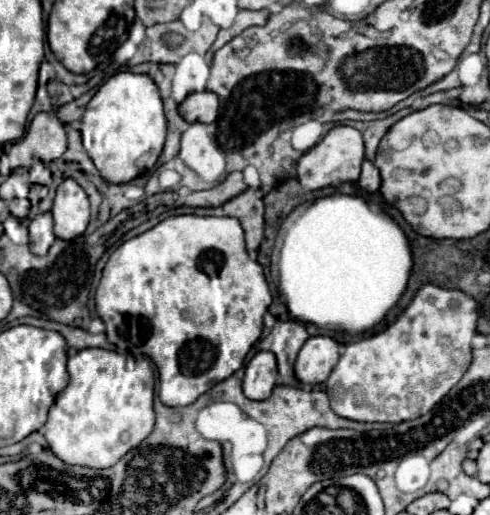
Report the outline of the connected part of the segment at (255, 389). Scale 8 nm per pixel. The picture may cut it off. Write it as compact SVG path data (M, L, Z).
M259 351L245 367L243 393L249 399L263 401L271 395L277 381L277 361L271 351Z

